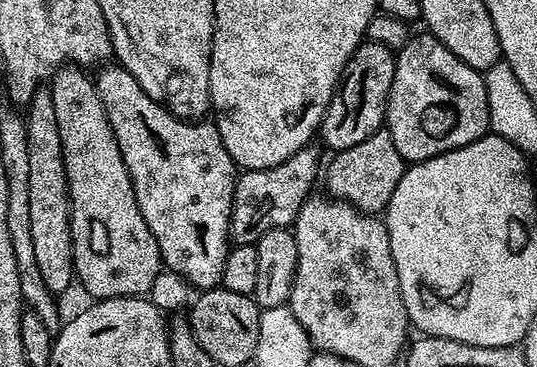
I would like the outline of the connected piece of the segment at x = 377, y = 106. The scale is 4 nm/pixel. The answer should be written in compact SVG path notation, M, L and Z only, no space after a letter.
M370 41L360 43L359 48L351 54L351 60L345 65L343 74L339 77L339 85L335 89L335 95L323 118L321 139L332 152L353 149L353 145L361 145L375 131L384 126L387 118L387 98L393 85L393 73L395 72L396 52L390 51L385 45L377 45Z

